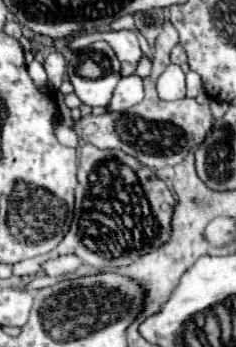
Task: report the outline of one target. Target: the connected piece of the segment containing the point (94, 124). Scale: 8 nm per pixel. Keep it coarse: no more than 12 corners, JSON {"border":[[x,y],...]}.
{"border":[[178,31],[156,37],[144,99],[86,115],[78,137],[158,171],[180,163],[214,129],[210,105],[162,101],[156,79]]}

